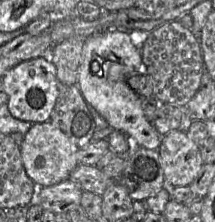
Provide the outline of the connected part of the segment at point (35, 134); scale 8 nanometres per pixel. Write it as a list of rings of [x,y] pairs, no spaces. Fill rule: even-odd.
[[[50,121],[32,123],[20,145],[22,162],[27,175],[36,185],[42,187],[68,179],[70,173],[79,164],[77,160],[79,150],[80,148]]]

